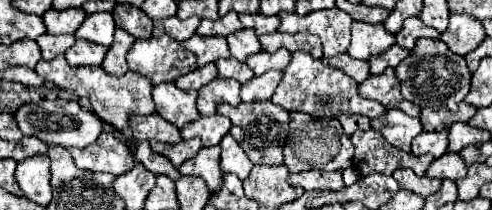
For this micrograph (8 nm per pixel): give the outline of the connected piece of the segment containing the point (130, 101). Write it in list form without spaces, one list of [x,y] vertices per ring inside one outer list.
[[[56,56],[54,60],[46,62],[40,60],[36,66],[38,76],[42,76],[46,82],[52,82],[62,88],[70,88],[76,98],[84,98],[90,102],[94,114],[98,114],[104,122],[112,124],[118,130],[128,130],[128,116],[132,114],[152,114],[154,112],[154,100],[152,100],[152,82],[138,74],[128,70],[124,76],[110,76],[100,66],[70,66],[64,56]]]

